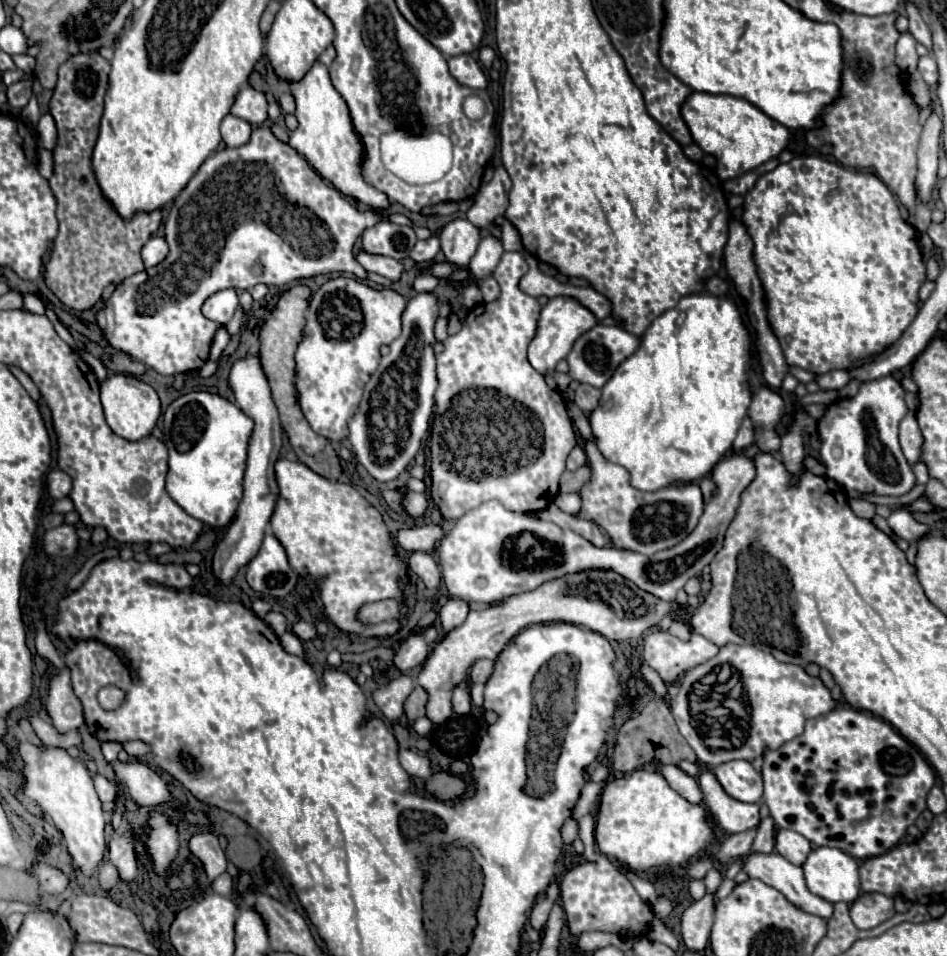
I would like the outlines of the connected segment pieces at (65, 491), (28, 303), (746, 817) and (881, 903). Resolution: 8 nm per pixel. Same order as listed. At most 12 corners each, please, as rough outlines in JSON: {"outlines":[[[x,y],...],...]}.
{"outlines":[[[61,469],[49,471],[47,491],[63,499],[71,493],[73,481]],[[21,293],[27,311],[45,315],[43,305],[35,295]],[[711,771],[699,775],[705,807],[729,833],[761,823],[759,805],[725,795]],[[863,893],[851,905],[859,929],[895,915],[893,897]]]}

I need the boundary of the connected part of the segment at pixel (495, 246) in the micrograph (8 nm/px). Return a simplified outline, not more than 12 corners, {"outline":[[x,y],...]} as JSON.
{"outline":[[495,237],[479,243],[469,263],[473,279],[493,273],[501,259],[503,247]]}

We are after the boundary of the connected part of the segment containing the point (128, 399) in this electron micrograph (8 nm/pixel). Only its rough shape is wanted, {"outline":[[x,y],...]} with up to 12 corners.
{"outline":[[131,375],[107,377],[107,425],[147,439],[161,415],[155,389]]}

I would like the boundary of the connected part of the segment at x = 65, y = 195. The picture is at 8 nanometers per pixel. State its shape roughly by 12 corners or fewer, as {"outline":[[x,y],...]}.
{"outline":[[109,61],[59,67],[49,187],[59,231],[43,279],[91,309],[145,269],[161,211],[125,223],[91,169]]}

